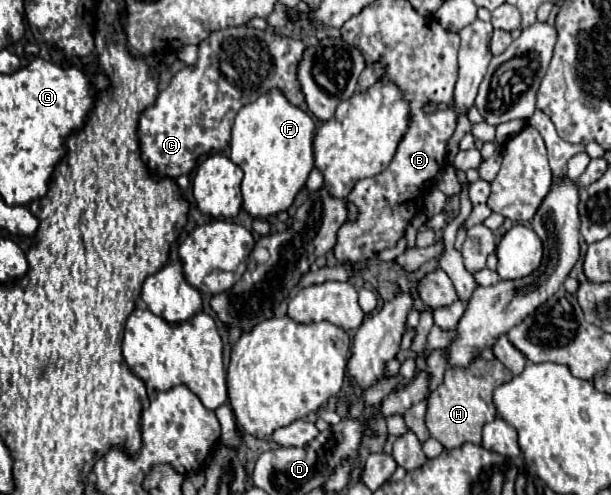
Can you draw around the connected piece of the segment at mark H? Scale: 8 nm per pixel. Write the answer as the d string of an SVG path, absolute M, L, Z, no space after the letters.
M473 359L467 367L447 367L443 375L443 383L431 391L427 399L427 415L425 425L433 439L437 439L443 447L453 449L461 447L463 443L481 445L481 429L485 423L495 419L495 405L493 405L493 389L511 381L511 371L499 363L497 359Z

